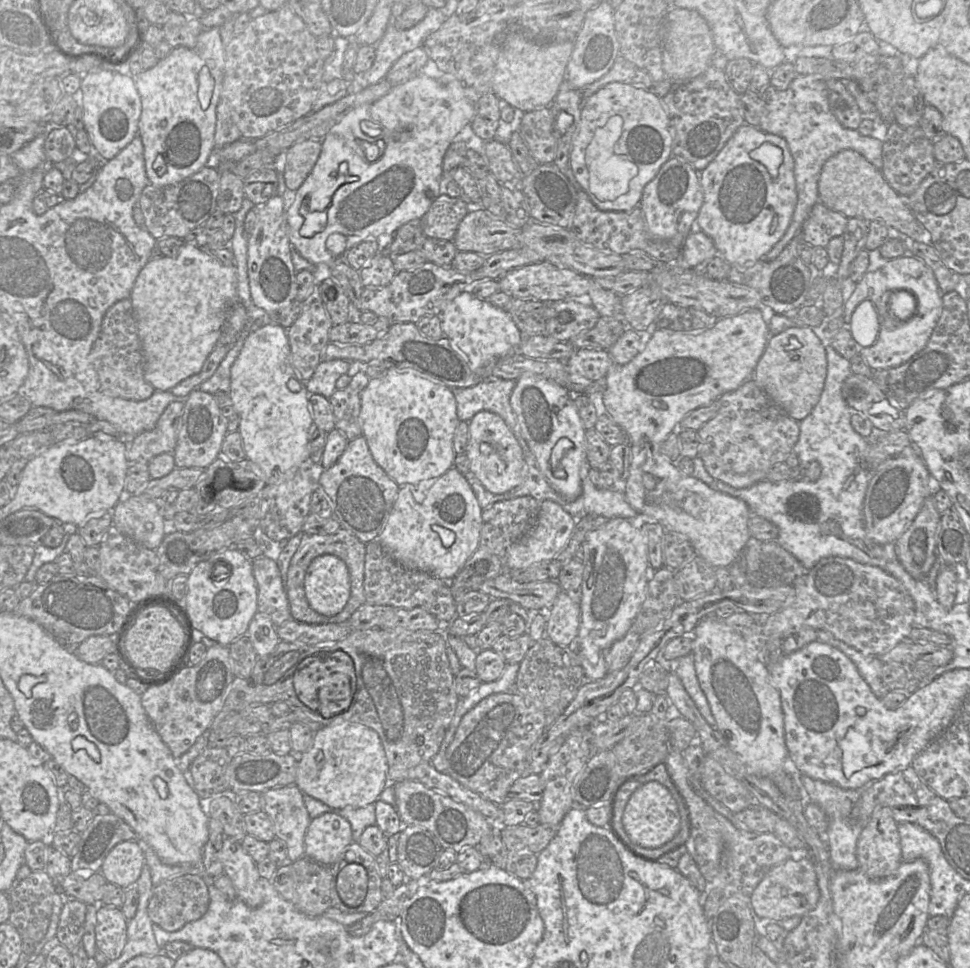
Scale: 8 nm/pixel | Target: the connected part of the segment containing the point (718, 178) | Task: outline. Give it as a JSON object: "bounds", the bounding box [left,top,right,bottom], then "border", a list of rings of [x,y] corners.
{"bounds":[696,124,797,266],"border":[[[742,124],[725,143],[723,148],[713,158],[713,160],[702,171],[699,172],[700,185],[703,192],[703,203],[697,215],[696,223],[700,231],[704,232],[712,239],[718,255],[720,255],[731,266],[747,266],[764,258],[764,256],[785,234],[797,204],[794,160],[786,141],[780,136],[763,132],[758,127],[754,127],[749,124]]]}

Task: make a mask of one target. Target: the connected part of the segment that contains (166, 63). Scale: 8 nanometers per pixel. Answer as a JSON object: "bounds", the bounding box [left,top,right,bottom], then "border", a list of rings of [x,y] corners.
{"bounds":[133,27,225,187],"border":[[[213,27],[199,34],[194,48],[175,47],[154,67],[133,77],[142,103],[138,135],[143,143],[145,171],[150,184],[162,187],[178,183],[207,164],[214,148],[216,107],[221,99],[224,67],[225,47],[219,27]]]}

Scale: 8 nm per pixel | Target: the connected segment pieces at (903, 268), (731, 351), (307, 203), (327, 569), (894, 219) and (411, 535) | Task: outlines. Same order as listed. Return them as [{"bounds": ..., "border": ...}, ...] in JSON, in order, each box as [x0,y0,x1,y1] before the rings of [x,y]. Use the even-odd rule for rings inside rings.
[{"bounds":[844,254,942,370],"border":[[[910,254],[889,260],[882,268],[874,272],[867,271],[864,274],[862,279],[856,283],[849,299],[844,303],[844,323],[850,325],[854,310],[864,300],[873,303],[879,322],[879,331],[874,343],[859,352],[872,370],[897,367],[922,350],[942,311],[942,292],[934,273],[923,261]],[[898,290],[907,290],[916,299],[915,313],[906,320],[896,319],[888,308],[890,296]]]},{"bounds":[603,308,771,568],"border":[[[763,308],[749,309],[735,316],[718,318],[716,324],[712,328],[698,333],[678,333],[667,329],[657,329],[655,326],[651,330],[645,330],[638,333],[643,338],[643,347],[640,353],[626,365],[614,365],[604,379],[603,403],[607,410],[607,415],[631,437],[631,464],[629,477],[625,481],[624,494],[626,495],[628,503],[636,512],[653,517],[658,523],[664,526],[667,532],[673,531],[685,535],[692,544],[696,555],[702,557],[708,564],[714,568],[728,567],[741,556],[742,551],[751,538],[748,529],[748,521],[752,514],[748,505],[742,499],[714,490],[692,475],[686,475],[681,472],[676,463],[663,455],[661,445],[670,433],[678,432],[680,422],[688,413],[695,409],[709,406],[720,396],[738,389],[747,380],[753,378],[756,366],[765,351],[768,339],[771,335],[768,323],[768,313]]]},{"bounds":[287,73,475,269],"border":[[[419,73],[405,82],[394,85],[386,95],[377,101],[368,105],[359,106],[350,111],[336,125],[334,125],[322,139],[321,152],[313,169],[303,184],[295,191],[294,202],[287,212],[288,235],[292,247],[312,264],[326,269],[326,267],[335,264],[337,261],[345,261],[343,252],[346,249],[349,250],[365,240],[388,240],[402,225],[411,220],[420,219],[428,211],[434,199],[440,195],[440,181],[443,176],[442,164],[446,150],[453,142],[456,135],[466,125],[470,125],[474,115],[475,103],[466,97],[461,82],[454,75],[449,73],[444,74],[438,79],[430,77],[424,73]],[[368,113],[371,120],[377,121],[382,125],[382,133],[376,137],[366,135],[366,132],[360,127],[361,121],[368,119]],[[383,139],[382,154],[376,161],[369,162],[362,157],[362,149],[360,147],[361,141],[375,143],[378,140]]]},{"bounds":[304,554,350,614],"border":[[[331,554],[315,557],[308,566],[304,591],[308,604],[319,614],[340,613],[350,597],[350,576],[345,562]]]},{"bounds":[818,150,931,244],"border":[[[842,150],[823,165],[818,181],[819,201],[847,218],[867,222],[878,220],[906,237],[924,244],[931,243],[931,235],[909,208],[903,196],[886,181],[881,171],[854,150]]]},{"bounds":[377,466,482,581],"border":[[[455,466],[437,479],[427,491],[422,503],[414,499],[415,492],[413,484],[400,486],[390,515],[377,541],[400,564],[443,581],[451,581],[480,546],[482,509],[465,476]]]}]

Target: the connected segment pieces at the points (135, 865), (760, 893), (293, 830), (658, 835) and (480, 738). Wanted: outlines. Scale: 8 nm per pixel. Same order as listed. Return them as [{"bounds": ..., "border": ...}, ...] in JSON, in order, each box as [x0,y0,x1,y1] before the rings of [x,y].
[{"bounds":[99,841,144,890],"border":[[[123,841],[115,845],[108,853],[99,872],[108,883],[126,890],[136,886],[144,863],[141,843]]]},{"bounds":[750,854,819,923],"border":[[[793,854],[766,873],[750,896],[750,907],[753,915],[758,918],[779,923],[786,918],[802,917],[810,912],[815,908],[819,895],[816,872],[811,860],[805,854]]]},{"bounds":[261,784,311,862],"border":[[[295,784],[267,790],[261,793],[261,805],[273,823],[275,838],[286,844],[289,862],[305,856],[304,838],[311,818],[302,791]]]},{"bounds":[623,781,680,849],"border":[[[657,781],[641,785],[630,797],[623,816],[623,828],[629,843],[648,849],[659,848],[672,840],[680,830],[680,814],[670,791]]]},{"bounds":[446,692,547,806],"border":[[[516,692],[492,694],[481,700],[461,719],[446,752],[446,774],[464,787],[501,806],[511,786],[522,777],[534,743],[547,726],[545,711]]]}]

